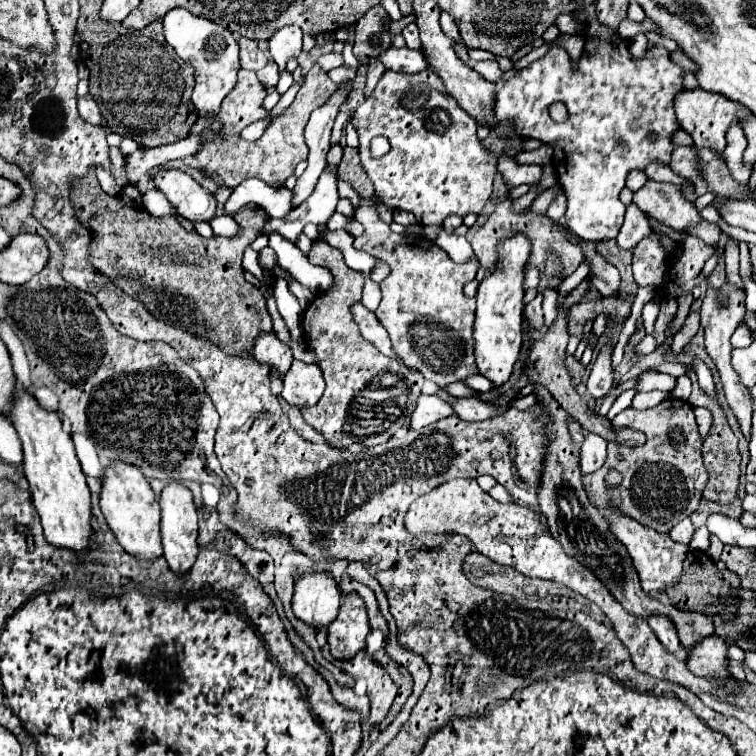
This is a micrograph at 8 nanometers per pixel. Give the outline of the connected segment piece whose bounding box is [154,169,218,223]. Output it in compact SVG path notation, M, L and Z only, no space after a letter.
M170 169L162 171L154 183L168 197L174 209L192 223L210 223L216 217L216 197L198 185L190 175Z

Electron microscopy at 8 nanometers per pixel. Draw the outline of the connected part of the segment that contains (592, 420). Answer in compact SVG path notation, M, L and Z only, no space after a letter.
M586 277L576 289L572 289L572 291L564 297L562 305L558 307L558 317L556 317L556 321L546 329L544 337L534 343L534 347L532 347L532 363L536 363L536 371L532 371L532 377L534 377L534 379L540 379L542 383L546 383L546 387L552 391L552 395L556 397L556 401L560 401L560 405L572 415L572 419L578 421L586 431L596 433L596 435L604 437L606 441L614 441L616 445L622 445L622 447L644 445L644 443L646 443L646 435L640 433L640 431L634 431L634 429L620 429L618 433L614 433L614 431L612 431L612 421L610 421L608 417L602 417L602 415L590 411L588 405L586 405L586 401L584 401L584 397L580 397L580 395L576 393L576 389L570 385L570 375L568 375L568 369L566 369L566 345L568 345L568 325L566 325L566 317L568 317L568 307L572 307L574 303L578 303L580 299L584 299L584 295L588 293L588 287L590 287L590 285L592 285L592 283L590 283L588 277Z

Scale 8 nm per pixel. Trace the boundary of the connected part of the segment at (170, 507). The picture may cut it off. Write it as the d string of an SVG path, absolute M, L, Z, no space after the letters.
M170 483L162 489L160 495L160 531L162 531L162 547L164 547L164 557L172 571L188 571L192 563L196 561L198 555L198 517L196 517L196 507L192 501L192 493L188 487L182 483Z

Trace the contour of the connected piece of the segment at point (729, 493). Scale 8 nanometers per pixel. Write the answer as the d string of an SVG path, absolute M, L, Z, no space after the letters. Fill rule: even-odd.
M688 369L688 377L692 379L692 395L690 395L690 405L702 405L706 409L712 411L714 415L714 423L712 423L712 429L708 433L708 437L704 439L704 467L706 471L710 473L708 477L708 485L704 489L704 499L708 501L718 501L722 505L730 505L736 497L738 497L738 487L740 487L740 451L738 451L738 437L732 433L730 425L726 423L726 417L724 417L724 411L722 407L712 401L698 385L696 381L696 373L694 369Z

